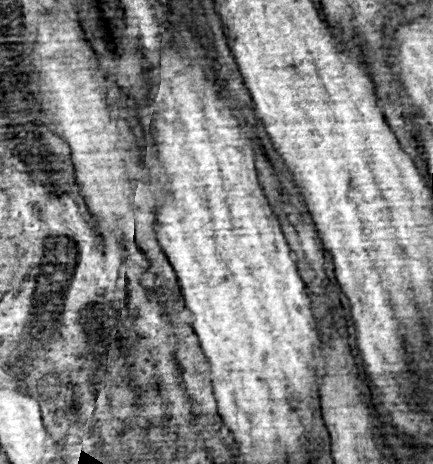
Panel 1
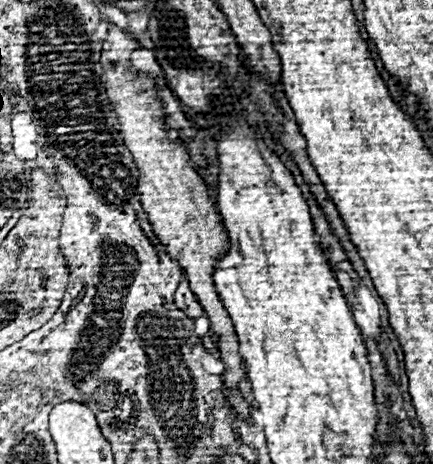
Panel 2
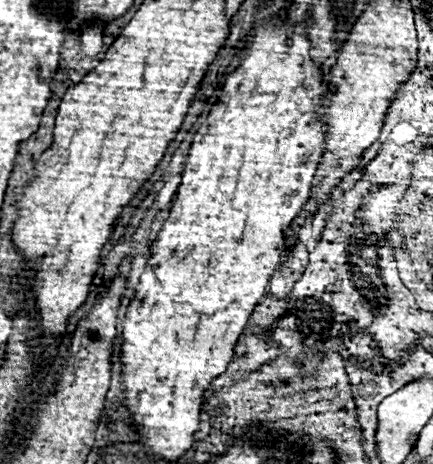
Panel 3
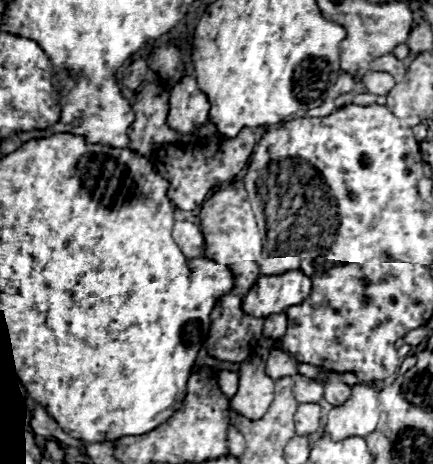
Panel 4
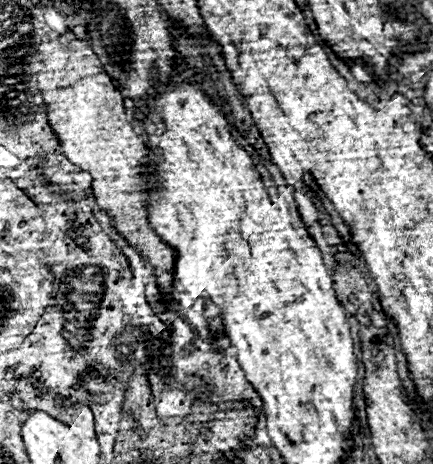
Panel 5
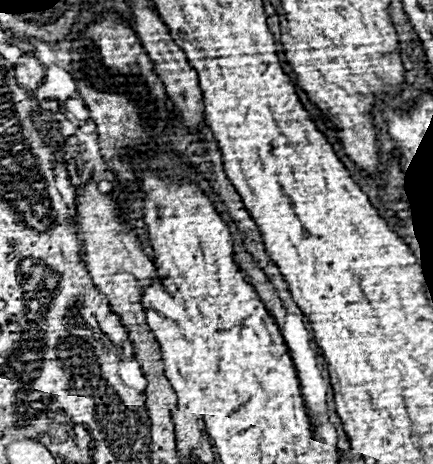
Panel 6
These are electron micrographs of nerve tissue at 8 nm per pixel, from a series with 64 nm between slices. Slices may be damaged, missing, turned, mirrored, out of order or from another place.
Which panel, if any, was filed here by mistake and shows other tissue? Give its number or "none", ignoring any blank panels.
4

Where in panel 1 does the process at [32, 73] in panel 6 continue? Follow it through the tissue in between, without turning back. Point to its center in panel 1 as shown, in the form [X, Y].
[108, 163]

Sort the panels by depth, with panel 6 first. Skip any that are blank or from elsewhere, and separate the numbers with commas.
6, 2, 1, 5, 3

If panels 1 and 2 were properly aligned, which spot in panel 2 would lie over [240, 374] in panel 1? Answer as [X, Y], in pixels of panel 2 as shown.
[294, 420]

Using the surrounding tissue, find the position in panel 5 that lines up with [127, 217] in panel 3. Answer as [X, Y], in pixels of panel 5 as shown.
[343, 222]

